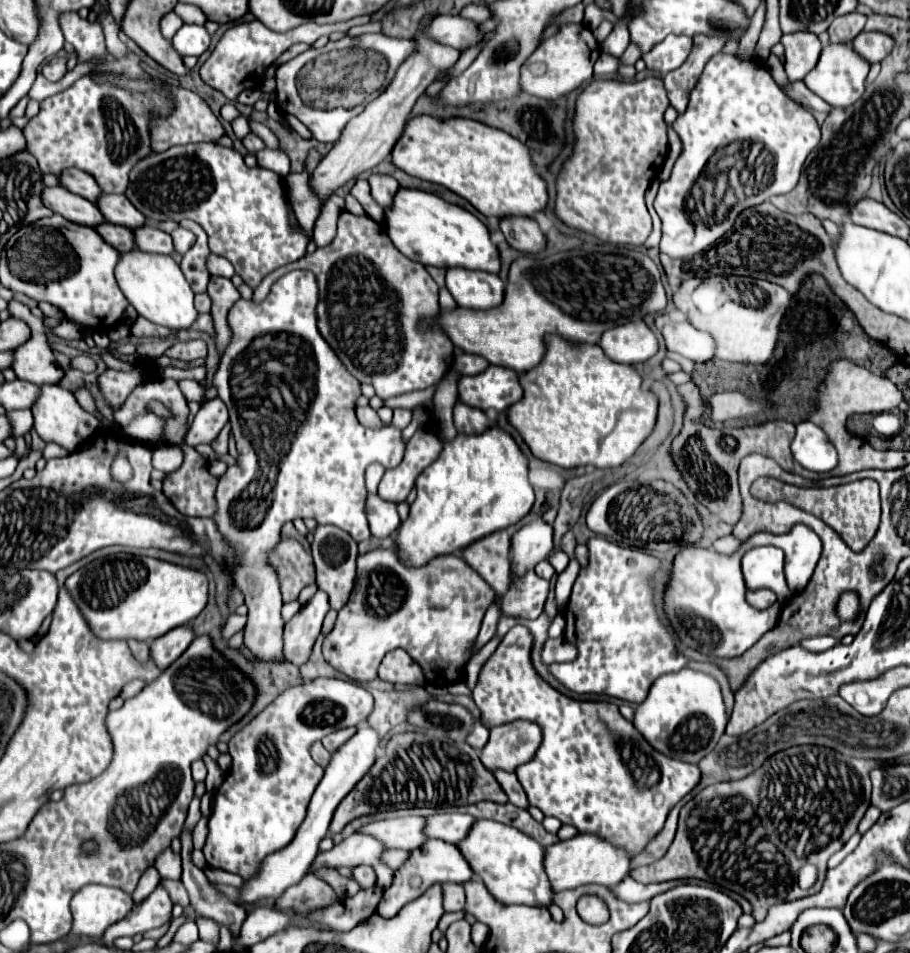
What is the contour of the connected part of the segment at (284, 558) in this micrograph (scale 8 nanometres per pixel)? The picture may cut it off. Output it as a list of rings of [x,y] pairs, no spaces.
[[[292,537],[280,539],[278,547],[274,547],[274,555],[270,555],[270,565],[278,571],[284,603],[294,601],[306,585],[316,583],[312,555]]]

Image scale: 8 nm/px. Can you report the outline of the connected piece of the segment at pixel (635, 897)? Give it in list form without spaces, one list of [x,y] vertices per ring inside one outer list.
[[[626,877],[626,879],[622,879],[620,885],[612,887],[610,891],[626,903],[638,903],[638,901],[650,901],[652,897],[656,897],[662,891],[668,891],[670,887],[676,887],[676,885],[680,885],[680,883],[678,881],[666,881],[666,883],[656,883],[656,885],[644,885],[644,883],[634,881],[632,877]]]

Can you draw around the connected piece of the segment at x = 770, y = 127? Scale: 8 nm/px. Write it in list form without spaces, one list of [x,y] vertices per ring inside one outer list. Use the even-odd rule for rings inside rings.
[[[716,53],[704,67],[704,73],[690,93],[688,109],[674,121],[674,131],[684,143],[684,151],[674,163],[672,175],[660,185],[654,201],[654,209],[662,219],[660,251],[674,259],[690,259],[704,251],[716,239],[720,239],[734,223],[740,211],[760,205],[772,195],[788,193],[796,187],[802,165],[808,153],[820,141],[820,127],[810,111],[782,93],[764,65],[754,61],[740,61],[734,55]],[[736,141],[760,143],[772,157],[772,171],[764,171],[762,181],[754,191],[746,191],[742,197],[734,197],[730,207],[724,207],[724,219],[718,221],[710,213],[700,213],[688,205],[692,187],[704,171],[708,159]]]

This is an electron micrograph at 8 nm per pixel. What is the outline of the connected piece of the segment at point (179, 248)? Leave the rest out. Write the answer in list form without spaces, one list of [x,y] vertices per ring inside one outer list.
[[[178,227],[176,231],[172,231],[172,239],[174,239],[174,251],[180,253],[180,255],[184,255],[196,241],[194,233],[184,229],[184,227]]]

